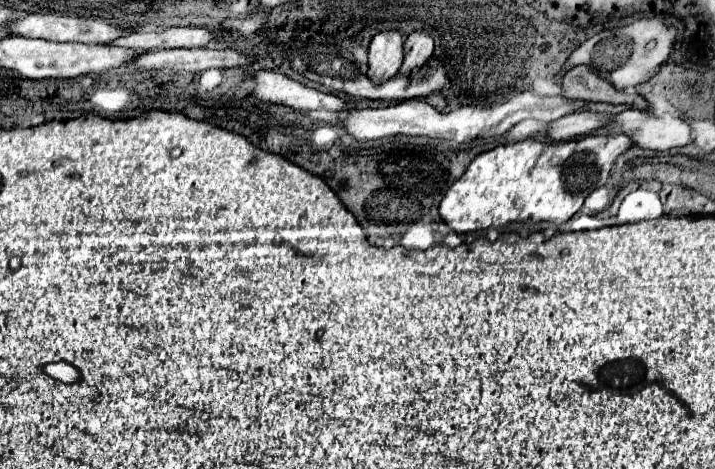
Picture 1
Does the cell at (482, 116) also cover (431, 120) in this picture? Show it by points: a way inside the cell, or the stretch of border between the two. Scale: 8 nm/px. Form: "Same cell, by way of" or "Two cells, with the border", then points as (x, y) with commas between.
Same cell, by way of (457, 123)

